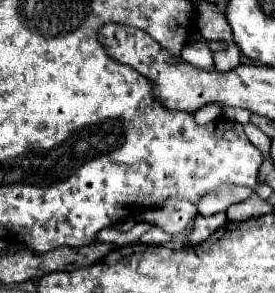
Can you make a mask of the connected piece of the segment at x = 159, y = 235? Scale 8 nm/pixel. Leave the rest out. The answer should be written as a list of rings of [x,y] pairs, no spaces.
[[[150,228],[148,232],[144,232],[140,236],[140,242],[148,244],[148,246],[162,246],[162,244],[166,244],[170,240],[172,240],[172,236],[166,234],[162,228]]]

